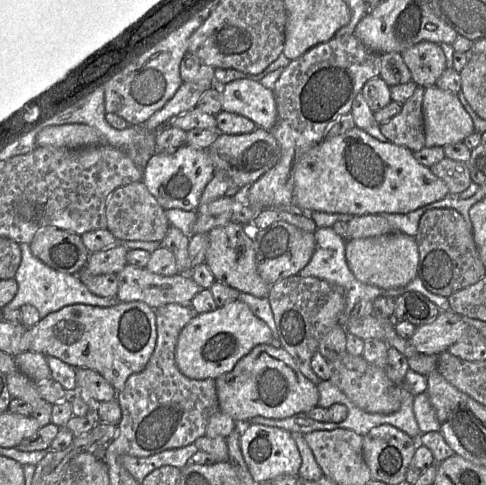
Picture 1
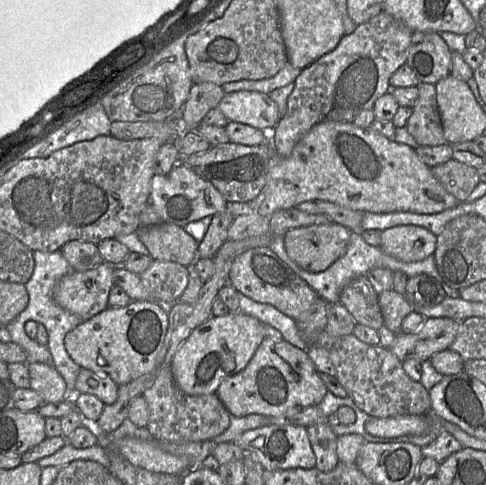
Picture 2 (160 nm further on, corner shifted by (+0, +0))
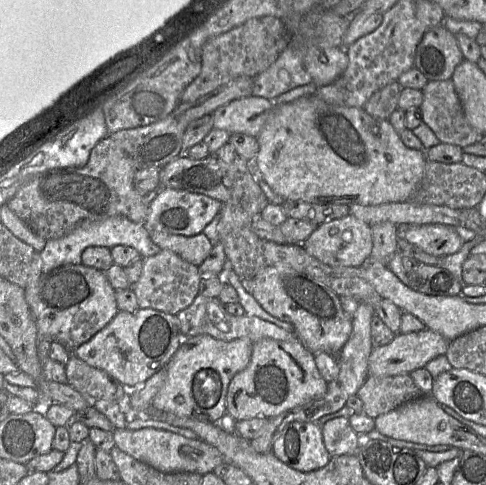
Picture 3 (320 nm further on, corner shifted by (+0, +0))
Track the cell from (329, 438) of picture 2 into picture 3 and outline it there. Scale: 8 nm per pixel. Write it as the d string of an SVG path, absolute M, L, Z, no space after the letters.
M346 417L331 419L324 423L321 429L324 445L331 457L356 455L363 441Z

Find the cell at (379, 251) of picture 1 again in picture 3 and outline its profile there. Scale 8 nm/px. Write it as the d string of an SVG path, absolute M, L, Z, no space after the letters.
M445 224L415 225L404 232L403 239L427 254L443 257L458 252L463 245L456 227Z

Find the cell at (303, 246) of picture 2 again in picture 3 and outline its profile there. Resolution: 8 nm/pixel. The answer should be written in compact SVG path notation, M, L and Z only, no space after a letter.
M353 215L320 224L302 243L305 251L320 262L333 267L359 267L369 258L372 248L372 227Z

